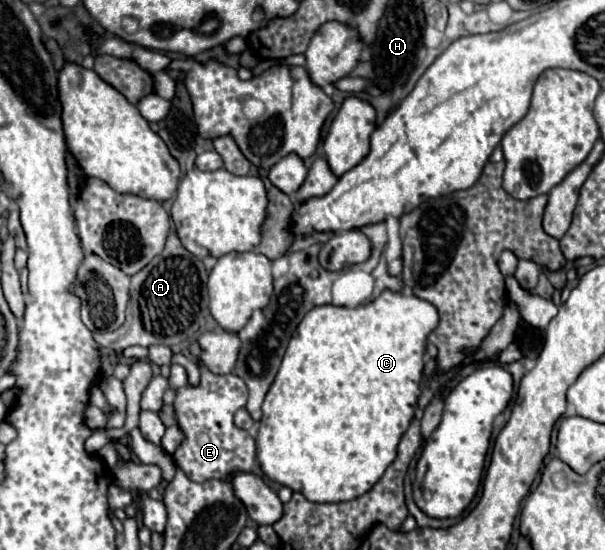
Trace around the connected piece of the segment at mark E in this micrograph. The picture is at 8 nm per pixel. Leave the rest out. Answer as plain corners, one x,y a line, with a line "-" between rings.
198,361
198,369
200,369
200,383
196,387
188,383
188,375
182,365
172,365
168,377
170,387
176,391
174,409
178,415
178,425
184,433
184,441
178,445
172,457
176,467
180,467
184,473
188,469
192,473
188,475
188,479
196,483
208,479
230,481
234,473
248,473
256,457
256,445
250,433
234,425
234,413
246,405
248,389
246,383
236,373
216,375
208,371
202,365
202,361

